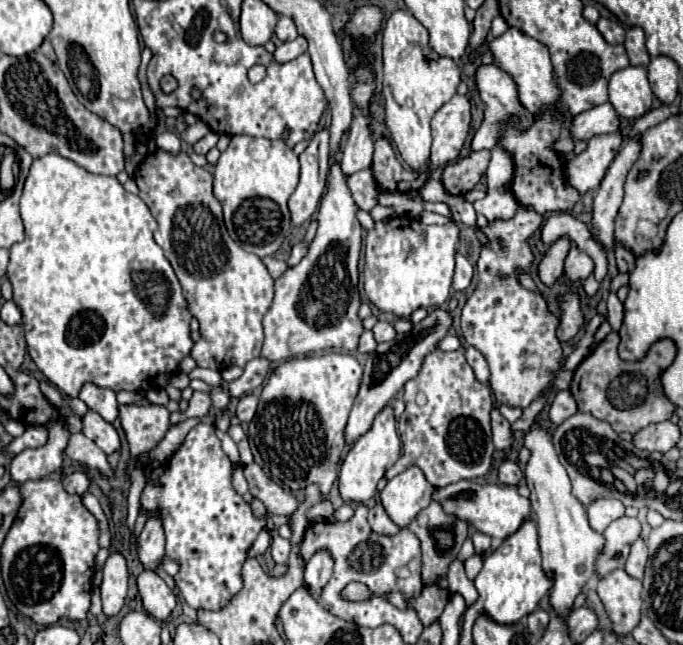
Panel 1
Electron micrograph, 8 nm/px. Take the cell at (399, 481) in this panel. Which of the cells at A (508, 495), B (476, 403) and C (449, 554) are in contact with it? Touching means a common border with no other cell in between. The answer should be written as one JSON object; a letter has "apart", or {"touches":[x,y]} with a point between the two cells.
{"A":{"touches":[431,495]},"B":{"touches":[419,469]},"C":{"touches":[417,512]}}

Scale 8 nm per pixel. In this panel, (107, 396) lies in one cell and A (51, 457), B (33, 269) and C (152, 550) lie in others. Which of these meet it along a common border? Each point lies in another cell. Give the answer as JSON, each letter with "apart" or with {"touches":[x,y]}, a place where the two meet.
{"A":"apart","B":{"touches":[97,385]},"C":"apart"}

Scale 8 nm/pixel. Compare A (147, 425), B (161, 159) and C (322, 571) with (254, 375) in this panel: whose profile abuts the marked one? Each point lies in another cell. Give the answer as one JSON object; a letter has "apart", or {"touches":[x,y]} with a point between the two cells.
{"A":"apart","B":{"touches":[251,359]},"C":"apart"}

